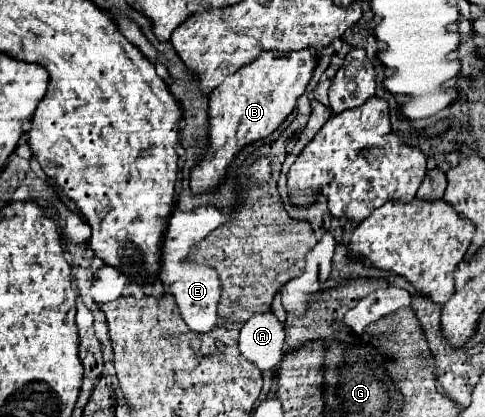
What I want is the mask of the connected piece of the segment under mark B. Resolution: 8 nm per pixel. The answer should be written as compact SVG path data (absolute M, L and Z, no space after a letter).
M306 47L302 51L290 51L278 57L274 51L260 53L252 63L244 65L232 75L226 75L224 83L210 93L208 121L210 121L210 145L202 161L190 173L192 193L204 193L214 189L234 155L248 143L268 137L288 113L296 107L296 99L306 91L316 67L316 49Z

